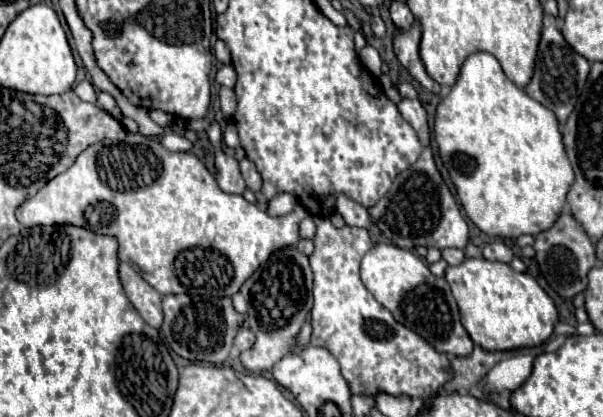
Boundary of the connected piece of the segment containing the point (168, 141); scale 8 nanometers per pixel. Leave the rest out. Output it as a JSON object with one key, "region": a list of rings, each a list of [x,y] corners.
{"region":[[[172,131],[164,133],[162,139],[160,139],[160,143],[162,143],[168,151],[190,151],[190,149],[192,149],[192,143],[190,143],[186,137],[176,135],[176,133],[172,133]]]}

